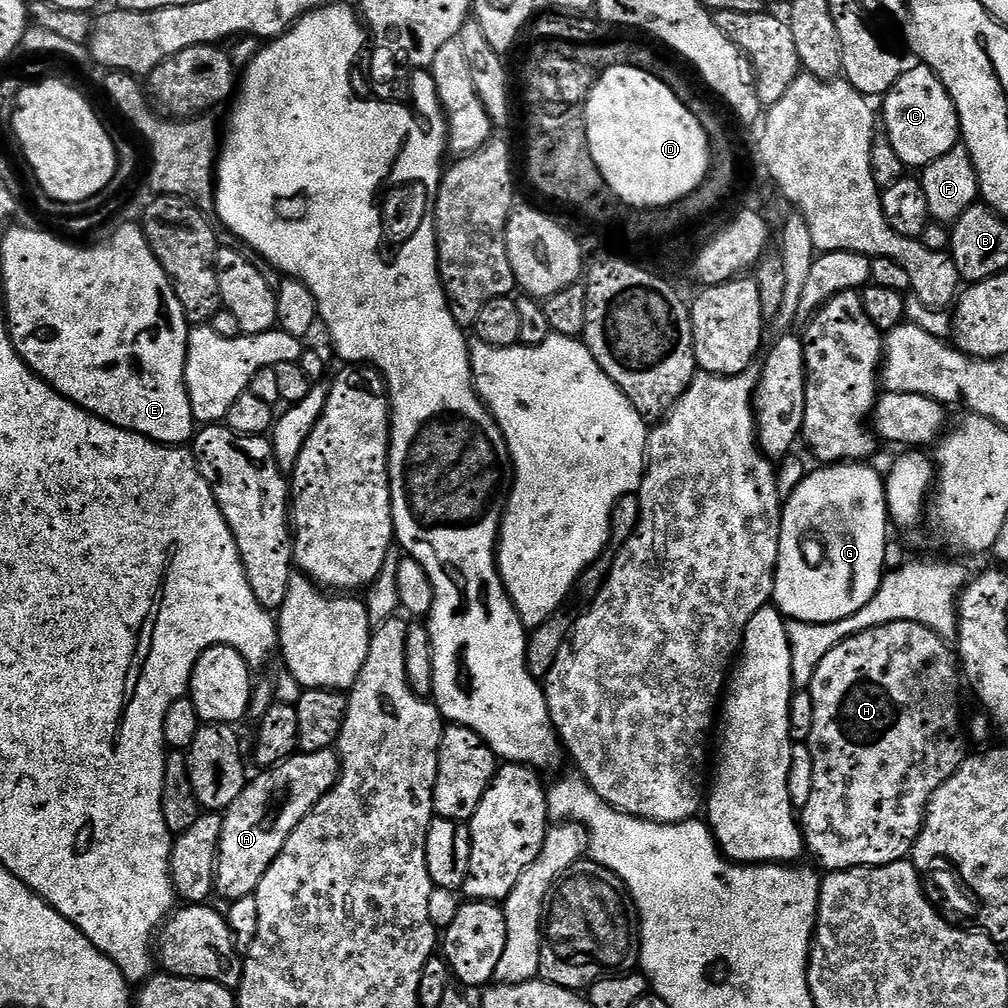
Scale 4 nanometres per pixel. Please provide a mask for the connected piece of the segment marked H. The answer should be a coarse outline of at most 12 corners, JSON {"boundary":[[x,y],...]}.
{"boundary":[[918,622],[810,689],[821,869],[905,859],[962,766],[962,669]]}

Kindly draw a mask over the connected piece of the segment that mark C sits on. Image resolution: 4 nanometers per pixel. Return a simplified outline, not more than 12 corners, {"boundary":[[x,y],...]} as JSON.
{"boundary":[[916,62],[882,97],[882,128],[905,169],[958,147],[958,110]]}

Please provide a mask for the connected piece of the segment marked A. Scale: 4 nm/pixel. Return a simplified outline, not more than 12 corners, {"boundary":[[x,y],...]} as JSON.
{"boundary":[[332,748],[249,779],[223,813],[214,892],[255,893],[336,785]]}

